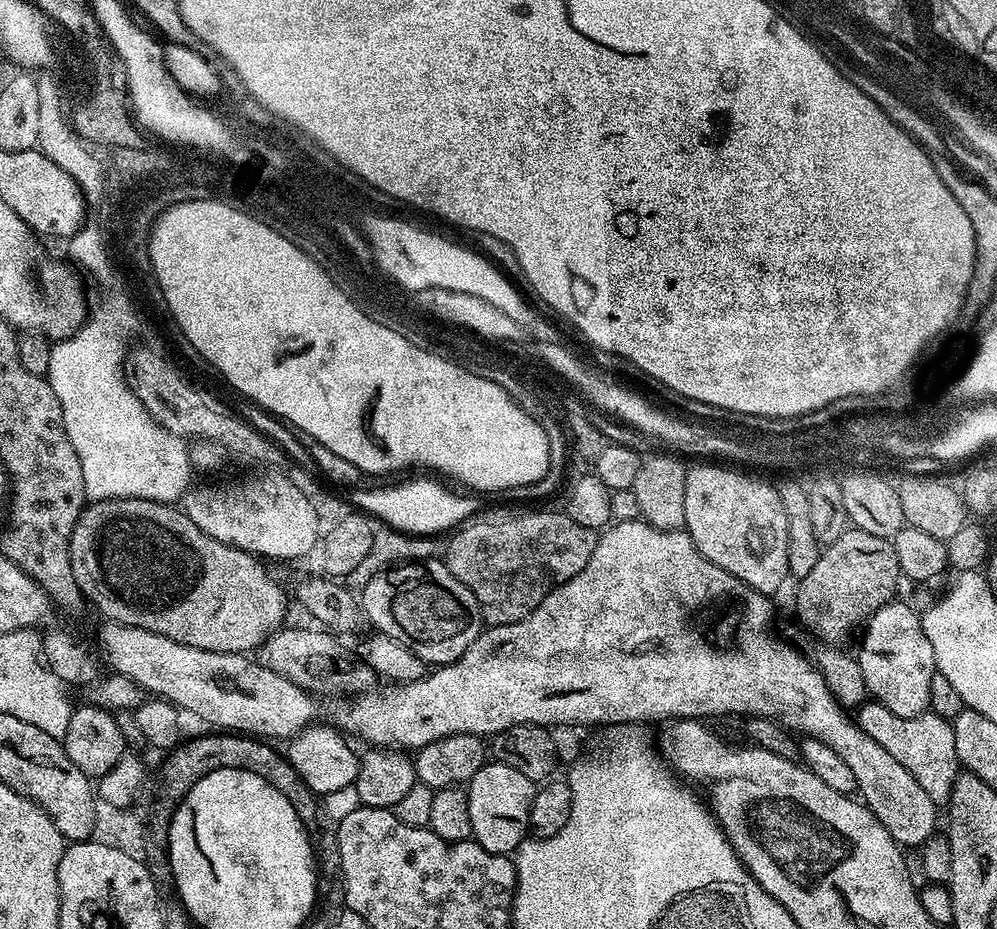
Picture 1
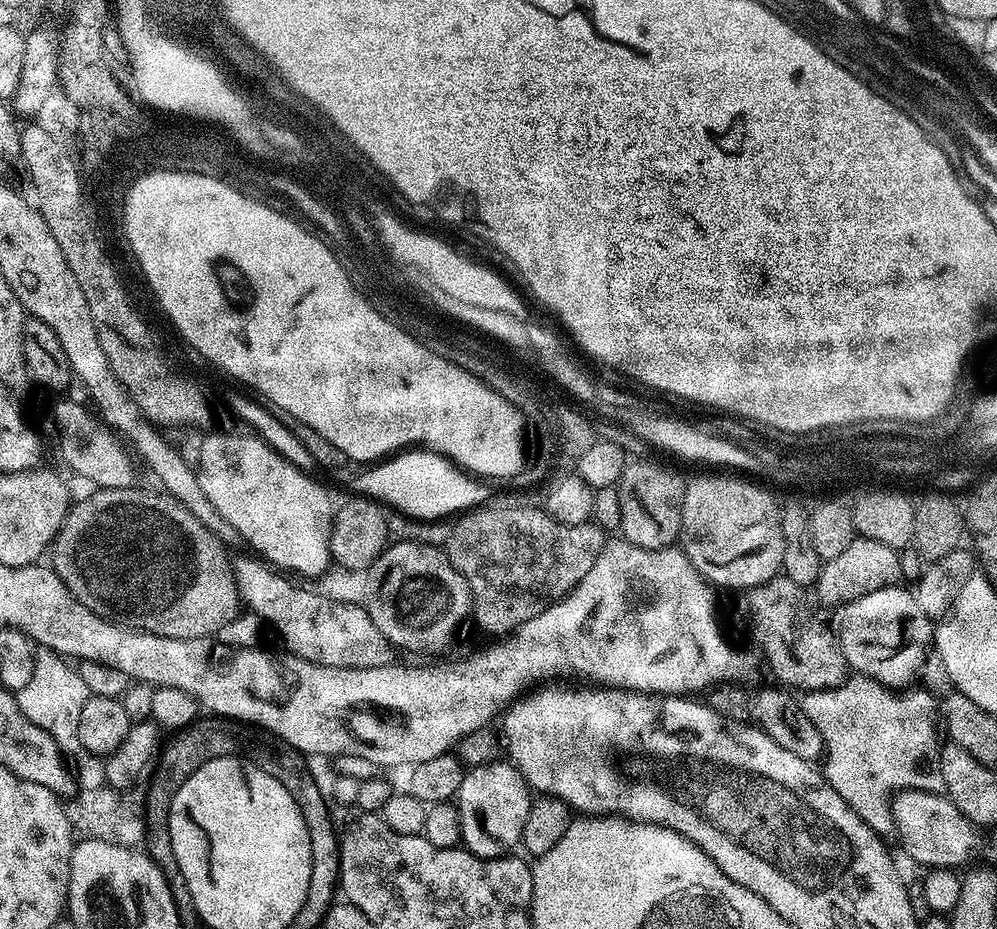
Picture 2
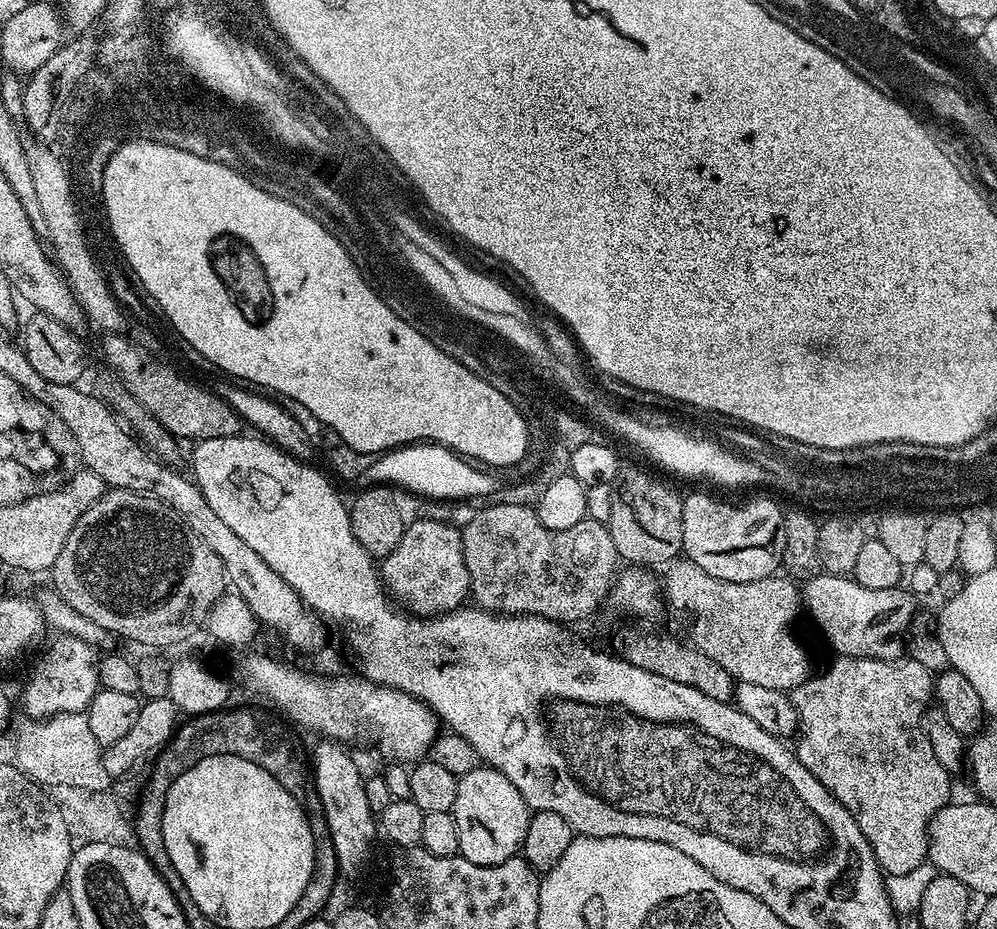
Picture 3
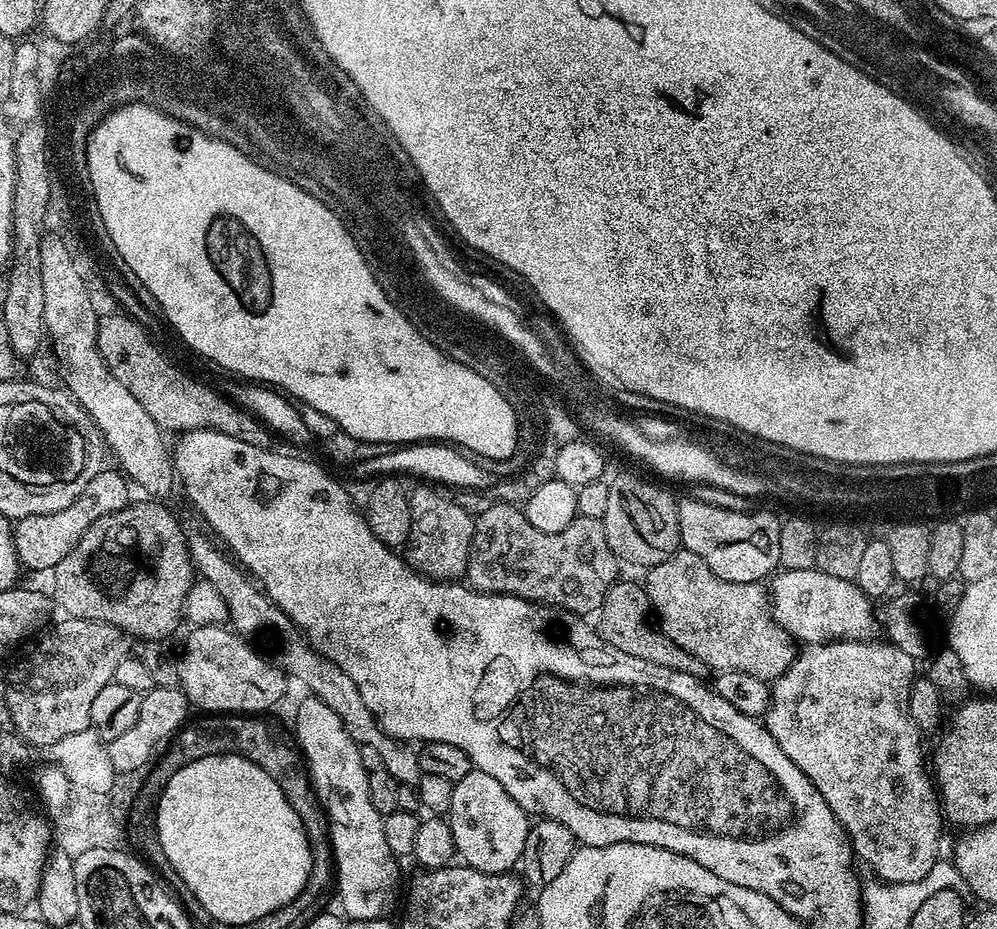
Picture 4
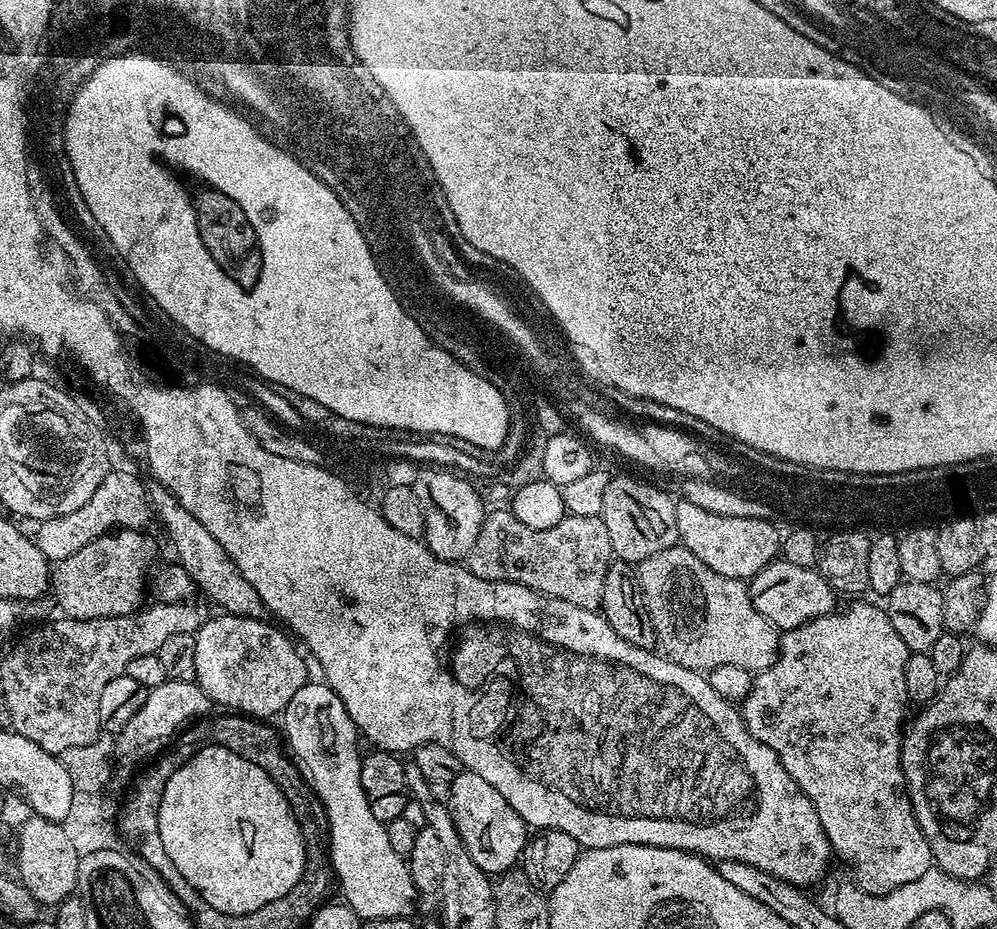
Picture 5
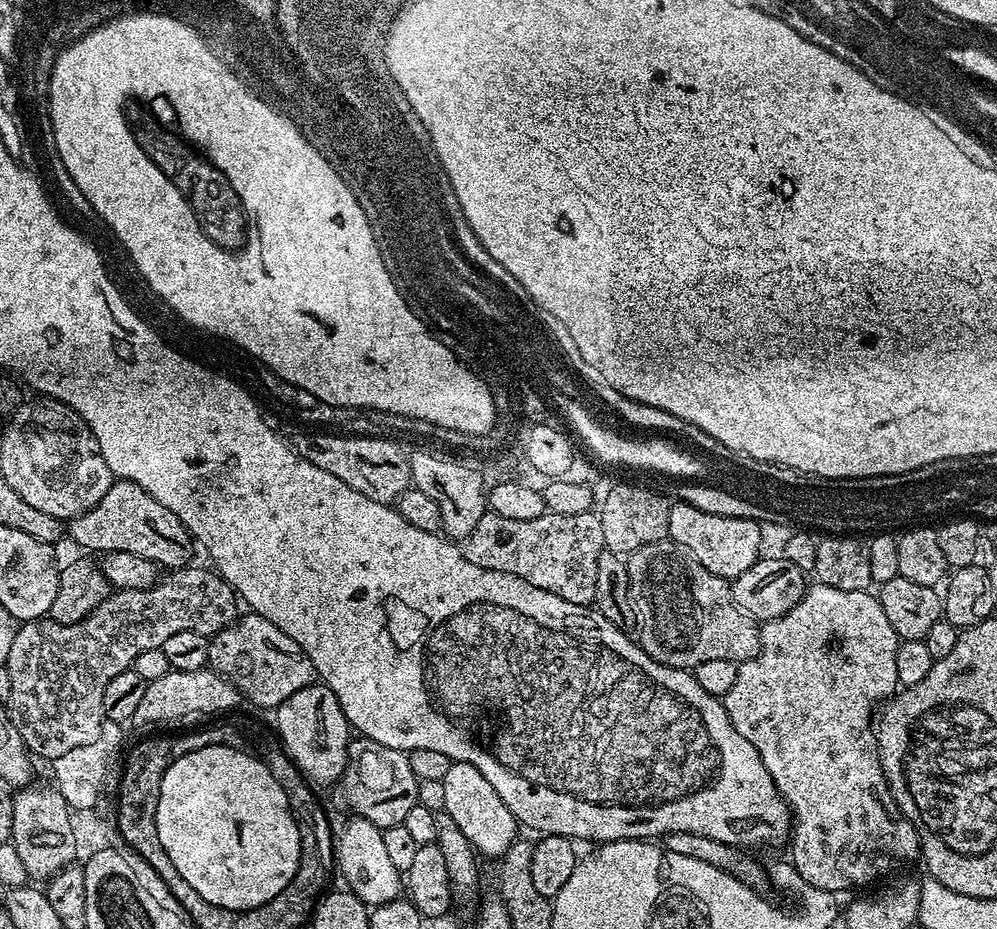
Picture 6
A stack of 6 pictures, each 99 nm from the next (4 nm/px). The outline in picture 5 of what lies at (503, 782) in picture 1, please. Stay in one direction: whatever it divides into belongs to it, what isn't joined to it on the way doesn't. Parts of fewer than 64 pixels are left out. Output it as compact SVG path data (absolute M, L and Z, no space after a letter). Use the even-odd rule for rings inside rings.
M461 770L458 778L452 780L446 804L451 809L466 850L481 870L489 874L503 874L517 867L528 845L530 829L514 806L510 806L510 802L506 802L506 798L502 798L490 782L486 782L486 778L476 772Z

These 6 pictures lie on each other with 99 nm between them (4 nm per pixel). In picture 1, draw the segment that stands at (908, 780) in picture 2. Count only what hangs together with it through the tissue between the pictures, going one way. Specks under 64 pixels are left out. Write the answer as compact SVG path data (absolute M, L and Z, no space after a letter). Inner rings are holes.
M865 702L858 709L858 723L864 735L878 742L878 746L882 746L882 750L886 750L894 762L902 762L902 766L914 774L914 782L918 782L918 786L930 794L933 804L947 805L958 775L954 730L949 721L935 716L931 710L914 718L898 718L898 714L886 710L886 706L878 702Z

